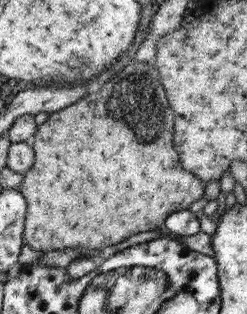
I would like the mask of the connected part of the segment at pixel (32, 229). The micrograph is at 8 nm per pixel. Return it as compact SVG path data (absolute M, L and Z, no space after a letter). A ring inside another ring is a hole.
M130 62L94 93L88 93L84 99L80 99L74 105L68 105L60 111L50 112L48 119L36 128L31 137L31 145L34 147L34 165L25 171L19 192L26 199L26 213L23 227L23 244L28 245L34 251L51 252L59 249L80 249L80 251L94 251L98 247L114 245L124 241L130 235L142 233L142 231L154 231L163 225L168 214L186 210L190 203L203 197L205 183L194 177L189 170L182 169L178 155L172 151L173 113L167 102L164 88L159 82L157 69L152 63Z

